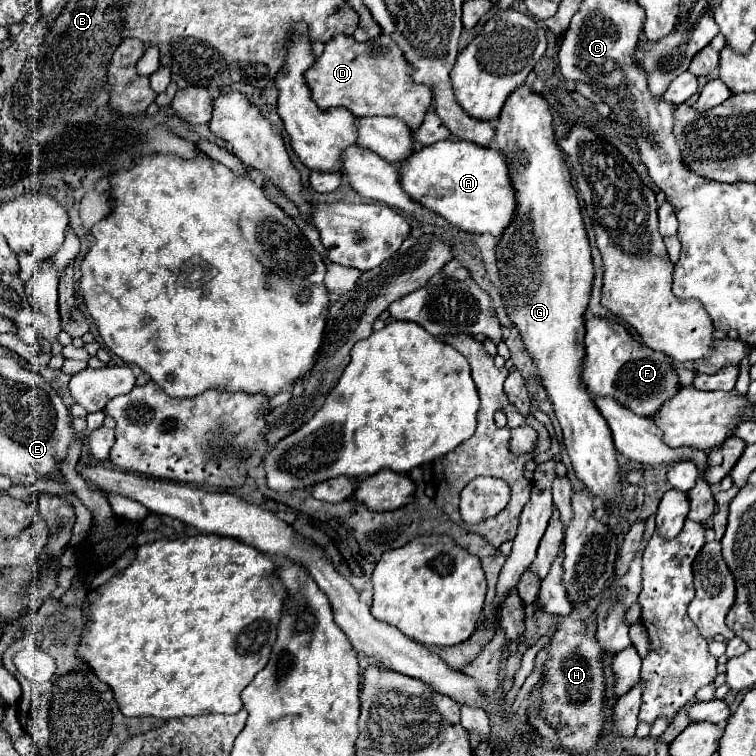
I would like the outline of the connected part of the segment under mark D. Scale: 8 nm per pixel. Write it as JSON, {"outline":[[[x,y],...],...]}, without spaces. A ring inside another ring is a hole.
{"outline":[[[384,33],[378,39],[364,43],[358,43],[350,35],[336,35],[308,69],[306,81],[312,89],[312,99],[320,109],[346,107],[356,117],[400,117],[408,127],[416,129],[422,125],[422,119],[432,105],[432,89],[414,83],[412,73],[414,69],[404,61],[396,41]]]}

